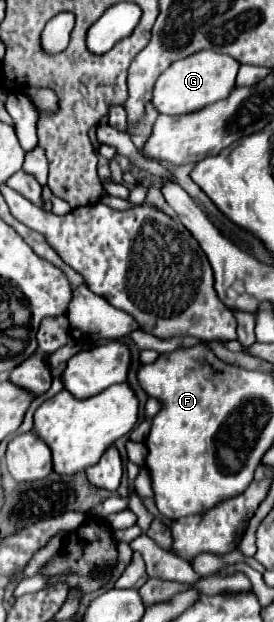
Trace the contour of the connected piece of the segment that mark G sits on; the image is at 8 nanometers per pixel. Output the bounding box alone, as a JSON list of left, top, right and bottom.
[152,50,240,116]

